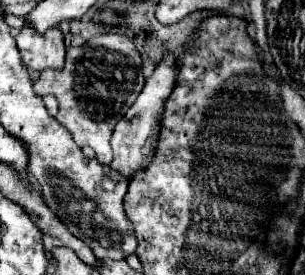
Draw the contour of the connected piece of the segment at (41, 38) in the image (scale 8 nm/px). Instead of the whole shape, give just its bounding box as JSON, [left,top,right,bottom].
[16,25,64,69]

